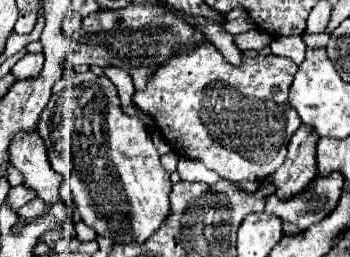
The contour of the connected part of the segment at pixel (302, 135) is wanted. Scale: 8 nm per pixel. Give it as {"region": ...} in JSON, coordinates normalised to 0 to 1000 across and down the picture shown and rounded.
{"region":[[[857,486],[823,564],[823,603],[806,650],[783,673],[789,767],[829,774],[869,743],[880,712],[903,689],[903,556],[909,525],[886,510],[880,486]]]}

